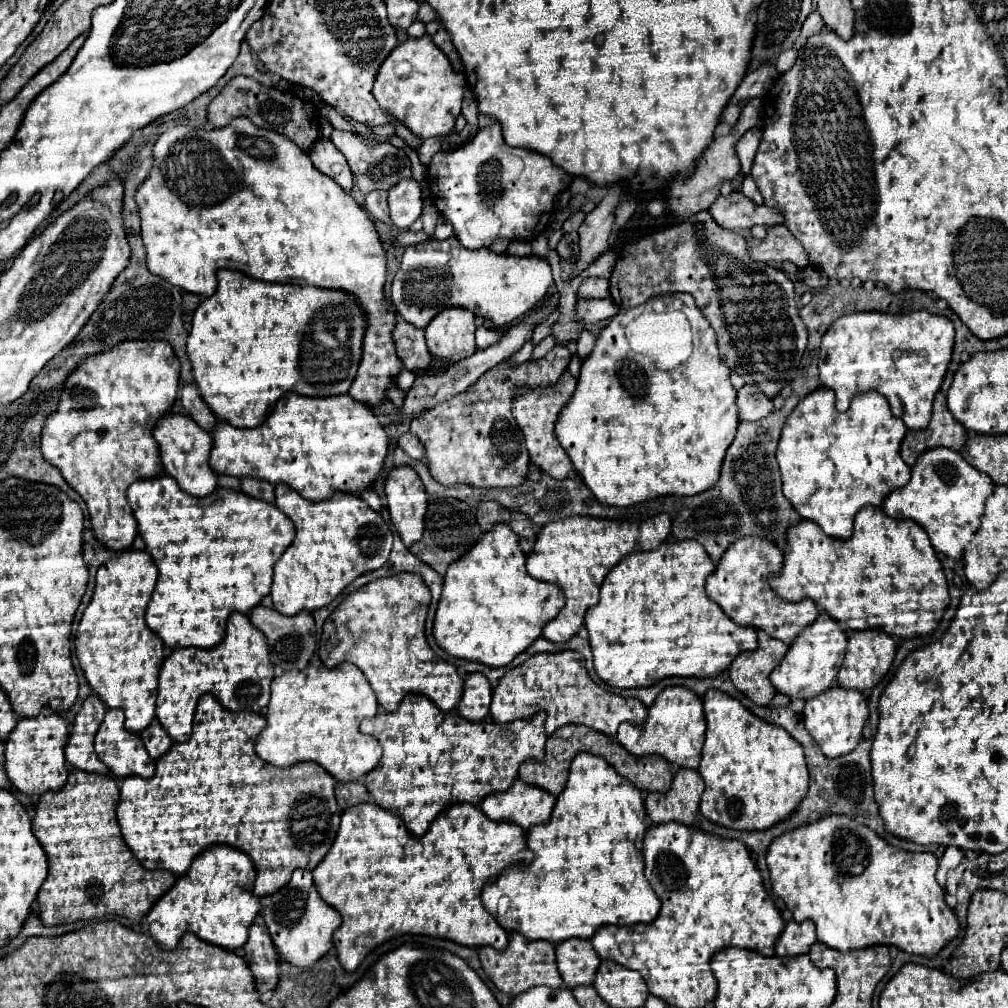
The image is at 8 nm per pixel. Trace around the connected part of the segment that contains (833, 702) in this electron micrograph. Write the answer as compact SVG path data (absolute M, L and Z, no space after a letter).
M832 687L824 695L818 695L814 699L806 701L806 711L804 711L804 725L812 739L820 745L822 753L830 759L836 759L840 755L846 755L848 751L854 751L858 741L862 739L862 729L868 721L868 701L864 695L856 689L842 689L842 687Z

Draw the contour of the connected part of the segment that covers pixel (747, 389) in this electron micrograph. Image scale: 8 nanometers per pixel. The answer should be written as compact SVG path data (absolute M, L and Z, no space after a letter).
M744 385L738 391L736 405L738 405L742 421L764 419L764 417L768 417L774 411L772 401L758 387L754 387L754 385Z

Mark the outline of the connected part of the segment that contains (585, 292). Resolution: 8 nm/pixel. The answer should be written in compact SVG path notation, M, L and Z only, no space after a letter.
M588 277L582 281L578 287L578 299L602 299L608 297L608 279L598 279L598 277Z

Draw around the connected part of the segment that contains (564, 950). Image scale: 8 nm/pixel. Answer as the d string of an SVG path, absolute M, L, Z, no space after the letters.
M570 939L568 943L556 945L556 961L566 989L592 985L596 967L600 965L592 943L584 939Z

